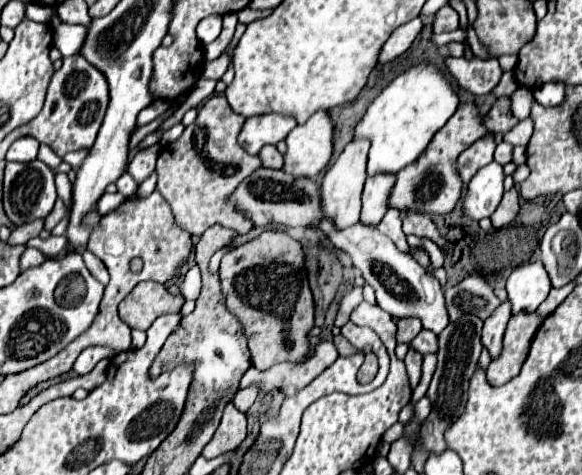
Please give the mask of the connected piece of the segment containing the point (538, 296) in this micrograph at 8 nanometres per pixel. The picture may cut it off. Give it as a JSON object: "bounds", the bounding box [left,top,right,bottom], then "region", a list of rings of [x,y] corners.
{"bounds":[506,261,550,315],"region":[[[542,261],[518,265],[506,279],[506,293],[514,315],[520,311],[536,311],[548,297],[548,291],[550,279]]]}

